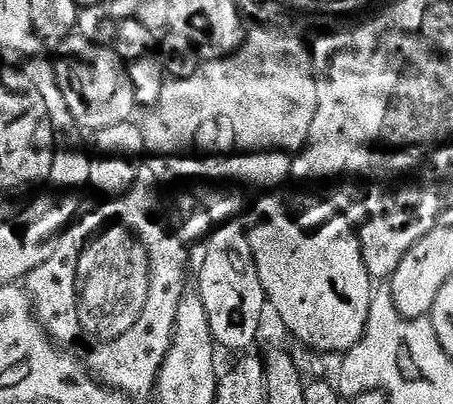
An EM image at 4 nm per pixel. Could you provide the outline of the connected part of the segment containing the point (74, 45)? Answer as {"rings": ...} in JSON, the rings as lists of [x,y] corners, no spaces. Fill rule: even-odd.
{"rings":[[[73,36],[65,40],[55,54],[56,83],[66,100],[66,108],[70,108],[72,118],[81,131],[95,132],[111,128],[113,124],[133,121],[132,113],[138,110],[134,84],[130,84],[124,62],[115,49]]]}

